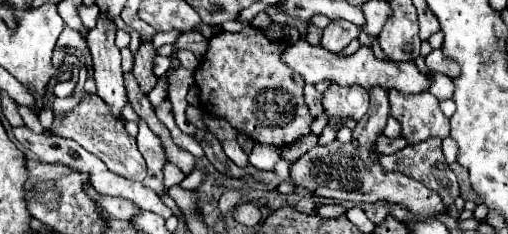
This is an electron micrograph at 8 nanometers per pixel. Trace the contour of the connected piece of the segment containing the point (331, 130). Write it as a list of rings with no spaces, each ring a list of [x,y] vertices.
[[[328,124],[326,128],[324,128],[324,132],[320,134],[320,140],[318,140],[318,144],[330,144],[330,142],[334,142],[336,140],[336,134],[338,134],[338,130],[342,128],[342,124]]]

